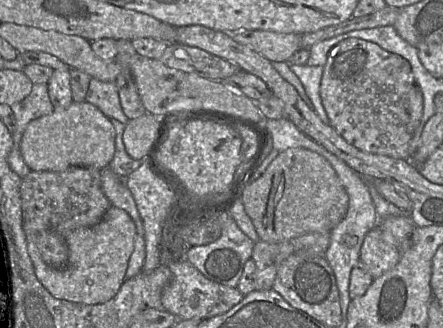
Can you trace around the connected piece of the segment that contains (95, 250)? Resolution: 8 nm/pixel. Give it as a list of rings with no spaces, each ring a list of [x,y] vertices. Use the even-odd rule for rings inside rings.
[[[111,206],[96,225],[61,233],[69,251],[67,265],[63,268],[46,264],[35,242],[25,234],[35,274],[48,292],[60,300],[95,305],[111,300],[125,282],[125,273],[134,250],[136,226],[126,211]]]

